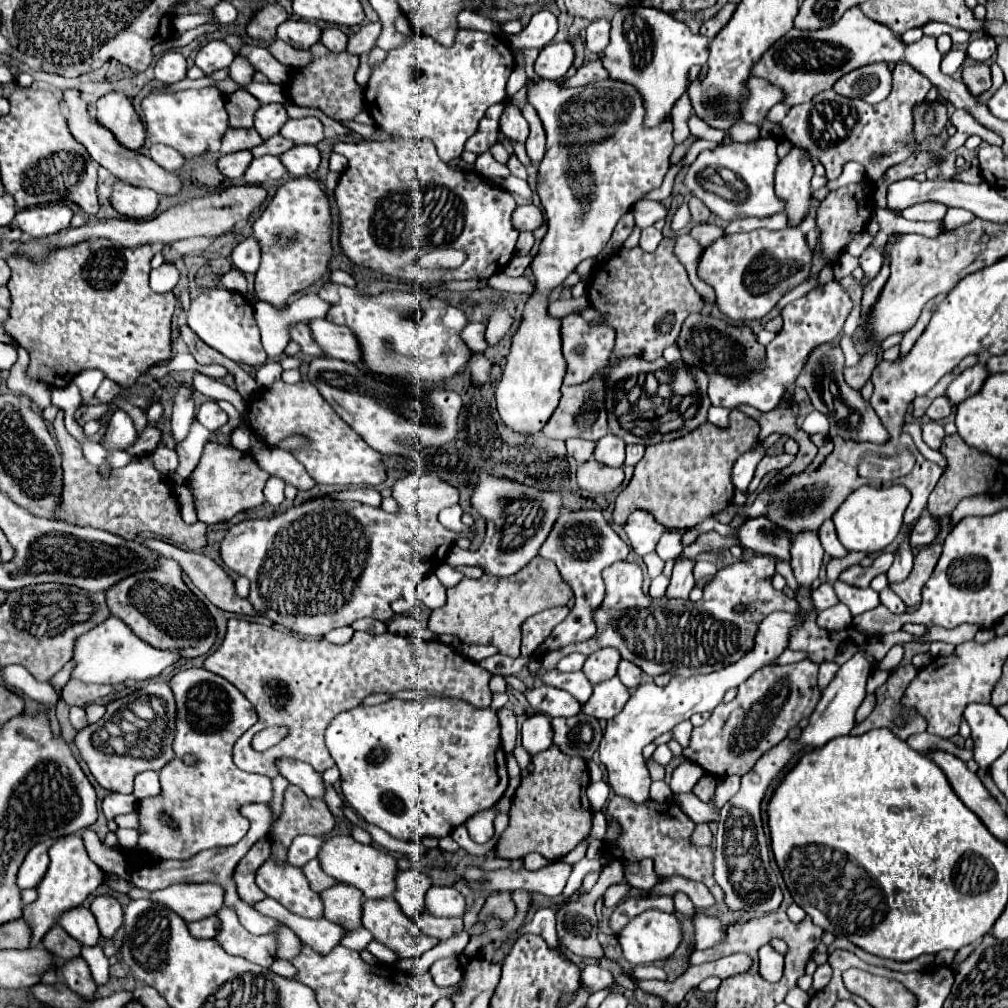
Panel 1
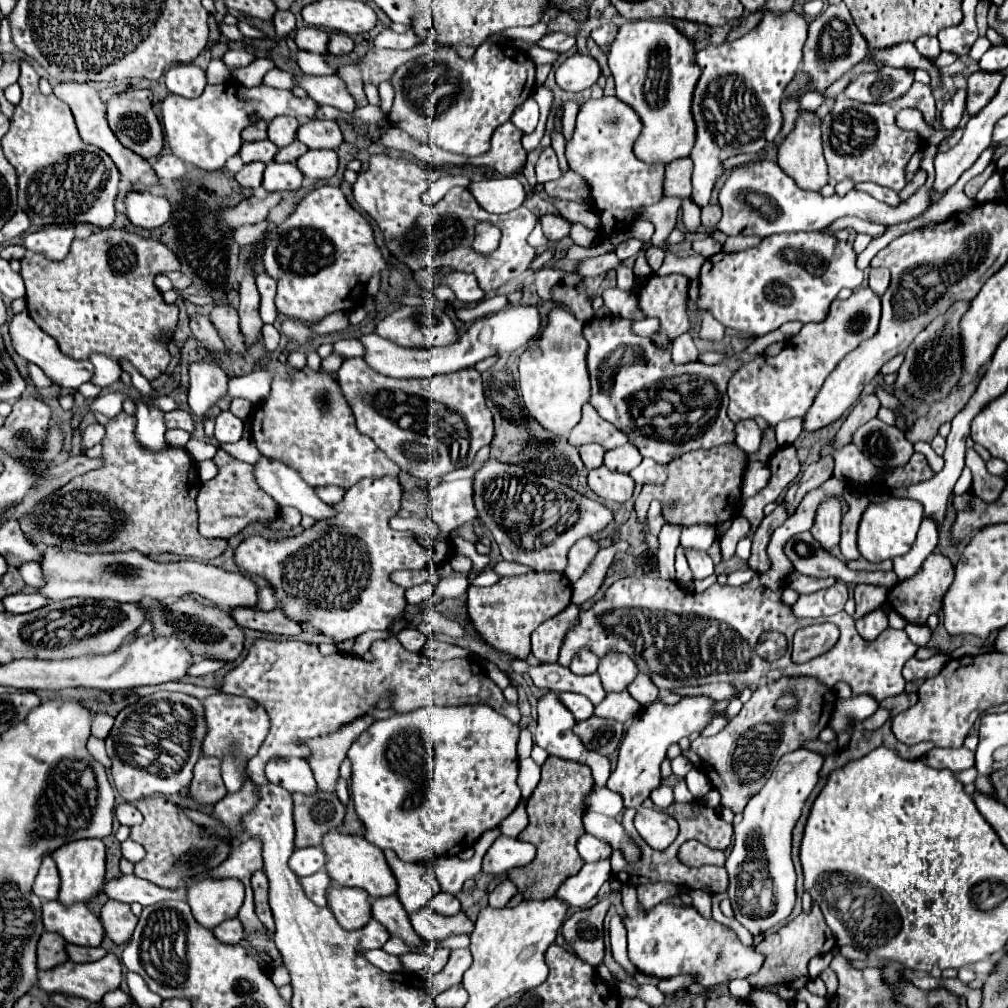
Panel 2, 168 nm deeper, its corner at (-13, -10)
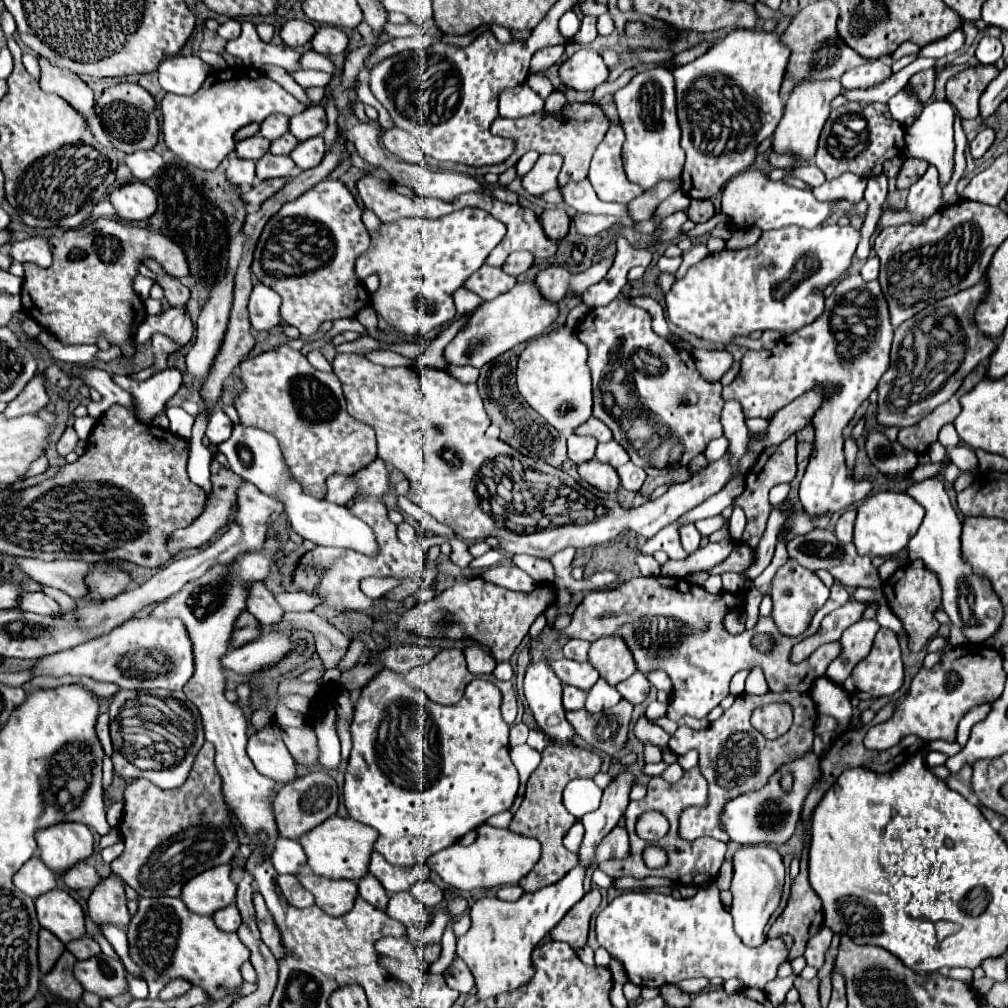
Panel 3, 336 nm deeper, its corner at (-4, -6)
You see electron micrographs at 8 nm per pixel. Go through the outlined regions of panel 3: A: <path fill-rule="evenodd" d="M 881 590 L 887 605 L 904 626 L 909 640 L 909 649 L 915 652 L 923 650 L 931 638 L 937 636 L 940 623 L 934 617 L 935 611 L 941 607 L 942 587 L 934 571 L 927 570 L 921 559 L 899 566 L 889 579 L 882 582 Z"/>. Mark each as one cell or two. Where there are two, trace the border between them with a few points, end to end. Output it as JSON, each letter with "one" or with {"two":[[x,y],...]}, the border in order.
{"A":"one"}

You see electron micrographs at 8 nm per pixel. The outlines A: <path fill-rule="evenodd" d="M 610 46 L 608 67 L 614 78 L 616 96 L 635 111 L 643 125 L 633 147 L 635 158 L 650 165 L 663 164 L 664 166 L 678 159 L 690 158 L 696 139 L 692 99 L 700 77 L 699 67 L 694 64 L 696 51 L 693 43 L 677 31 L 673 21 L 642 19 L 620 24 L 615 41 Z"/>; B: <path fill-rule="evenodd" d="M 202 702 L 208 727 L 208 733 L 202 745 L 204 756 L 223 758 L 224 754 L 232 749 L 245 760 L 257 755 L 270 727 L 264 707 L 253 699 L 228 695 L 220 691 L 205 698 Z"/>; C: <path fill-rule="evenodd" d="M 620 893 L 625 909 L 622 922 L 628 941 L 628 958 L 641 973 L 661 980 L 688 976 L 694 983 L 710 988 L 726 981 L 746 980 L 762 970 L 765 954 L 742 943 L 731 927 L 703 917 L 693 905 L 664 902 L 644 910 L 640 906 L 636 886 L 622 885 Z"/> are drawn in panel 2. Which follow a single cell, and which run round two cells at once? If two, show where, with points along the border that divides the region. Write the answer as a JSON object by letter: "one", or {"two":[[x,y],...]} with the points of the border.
{"A":"one","B":"one","C":"one"}

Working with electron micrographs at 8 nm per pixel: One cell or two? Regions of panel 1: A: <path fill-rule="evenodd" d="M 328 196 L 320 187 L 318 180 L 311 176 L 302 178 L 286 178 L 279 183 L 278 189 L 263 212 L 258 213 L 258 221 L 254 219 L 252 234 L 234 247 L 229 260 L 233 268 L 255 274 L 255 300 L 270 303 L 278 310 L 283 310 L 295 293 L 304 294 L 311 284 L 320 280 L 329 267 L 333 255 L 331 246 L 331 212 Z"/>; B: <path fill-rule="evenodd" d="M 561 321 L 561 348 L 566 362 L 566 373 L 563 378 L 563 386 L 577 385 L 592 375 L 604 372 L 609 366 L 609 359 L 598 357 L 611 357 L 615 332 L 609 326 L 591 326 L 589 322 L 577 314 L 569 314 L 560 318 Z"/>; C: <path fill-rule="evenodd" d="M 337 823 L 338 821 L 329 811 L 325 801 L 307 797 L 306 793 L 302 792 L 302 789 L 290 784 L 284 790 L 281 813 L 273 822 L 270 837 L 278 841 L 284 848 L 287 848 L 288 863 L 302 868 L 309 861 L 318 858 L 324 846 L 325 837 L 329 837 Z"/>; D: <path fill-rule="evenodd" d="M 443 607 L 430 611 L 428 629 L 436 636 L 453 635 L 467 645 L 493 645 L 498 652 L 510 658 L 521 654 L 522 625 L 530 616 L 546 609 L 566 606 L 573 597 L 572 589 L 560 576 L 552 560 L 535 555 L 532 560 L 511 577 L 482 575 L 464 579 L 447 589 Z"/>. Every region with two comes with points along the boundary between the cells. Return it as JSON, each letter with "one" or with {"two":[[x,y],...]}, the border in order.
{"A":{"two":[[252,234],[257,238],[260,249],[260,259],[255,274]]},"B":"one","C":{"two":[[324,838],[315,834],[300,834],[287,848]]},"D":"one"}

